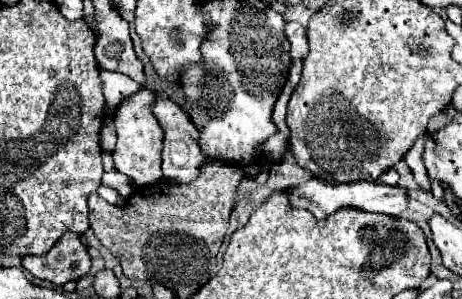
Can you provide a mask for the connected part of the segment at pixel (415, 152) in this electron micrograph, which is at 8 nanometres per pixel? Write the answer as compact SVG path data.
M426 134L416 140L416 144L408 150L408 154L404 156L404 160L406 160L406 164L410 166L410 170L412 170L412 174L414 174L414 180L418 182L418 186L420 186L422 190L432 192L432 184L430 184L430 180L428 180L428 174L426 174L426 168L424 168L424 162L422 162L424 138L426 138Z

